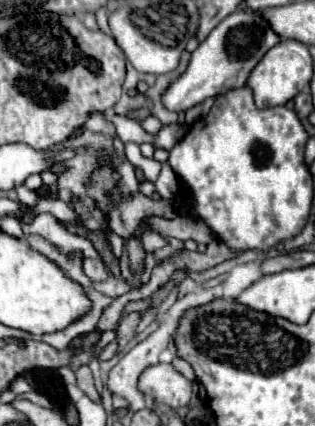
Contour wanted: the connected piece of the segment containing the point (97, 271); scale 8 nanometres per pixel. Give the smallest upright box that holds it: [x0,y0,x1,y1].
[84,258,108,282]

